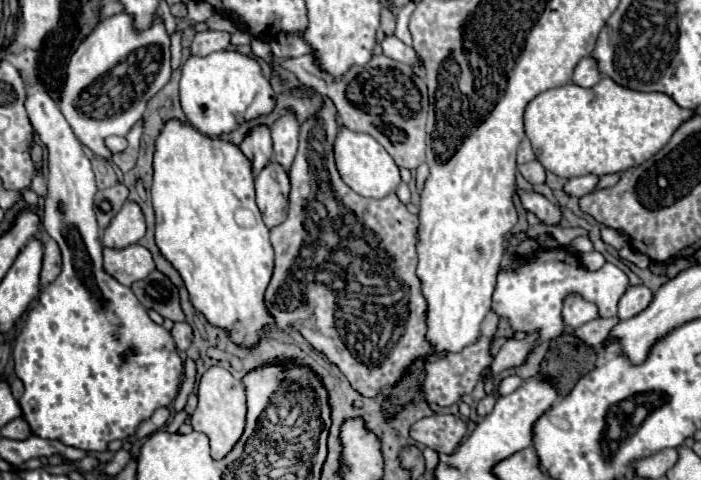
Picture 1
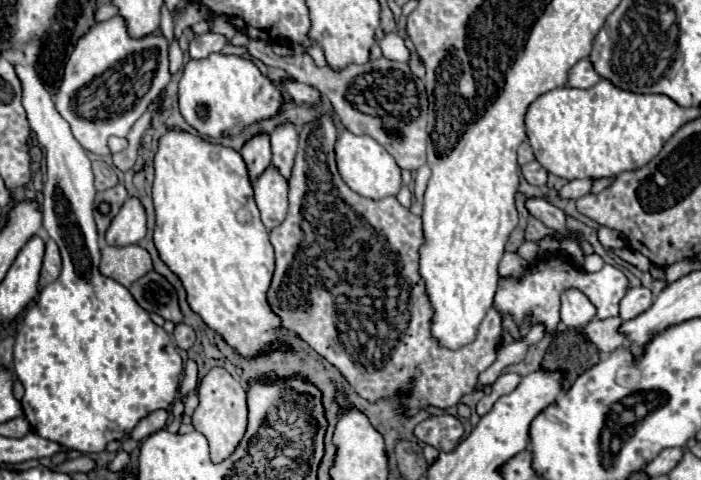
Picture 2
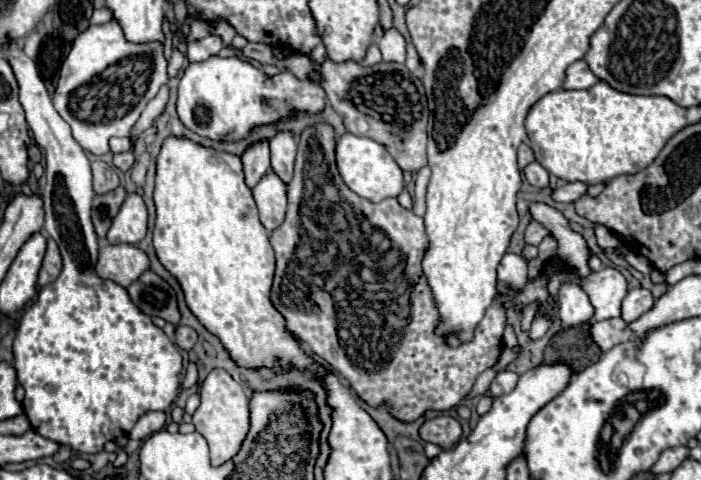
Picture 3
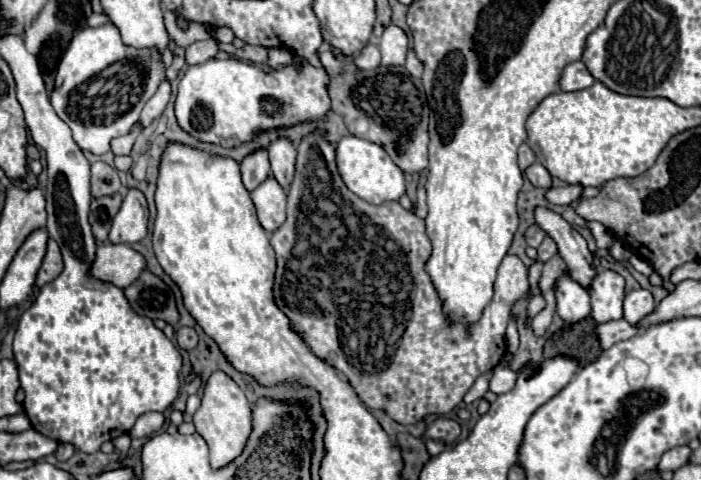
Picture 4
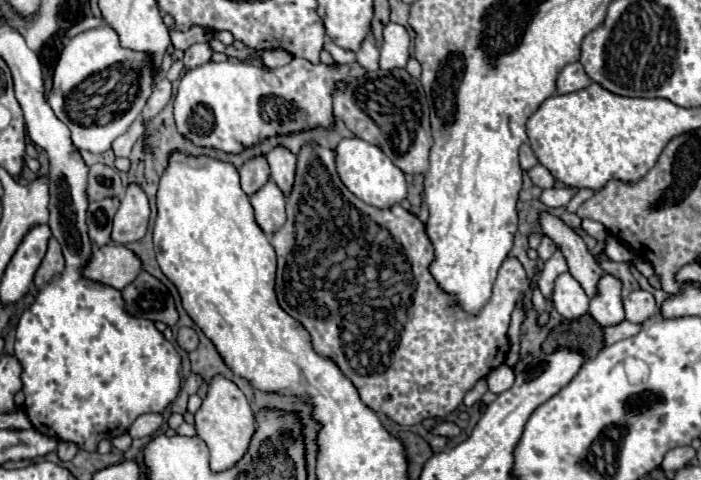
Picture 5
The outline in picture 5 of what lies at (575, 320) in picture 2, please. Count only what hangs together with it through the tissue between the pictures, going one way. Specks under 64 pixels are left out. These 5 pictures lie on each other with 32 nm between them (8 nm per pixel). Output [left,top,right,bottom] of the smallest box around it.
[552,272,588,320]

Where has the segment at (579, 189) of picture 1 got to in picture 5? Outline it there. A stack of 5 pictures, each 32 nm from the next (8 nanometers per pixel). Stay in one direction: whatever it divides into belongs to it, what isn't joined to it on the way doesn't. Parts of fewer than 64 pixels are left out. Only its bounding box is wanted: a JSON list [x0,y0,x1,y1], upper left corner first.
[540,188,576,208]

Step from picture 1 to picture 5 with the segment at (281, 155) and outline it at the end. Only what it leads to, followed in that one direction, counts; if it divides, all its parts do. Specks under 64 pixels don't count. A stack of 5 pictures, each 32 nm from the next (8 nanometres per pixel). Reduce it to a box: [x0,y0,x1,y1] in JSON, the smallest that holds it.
[268,148,296,196]

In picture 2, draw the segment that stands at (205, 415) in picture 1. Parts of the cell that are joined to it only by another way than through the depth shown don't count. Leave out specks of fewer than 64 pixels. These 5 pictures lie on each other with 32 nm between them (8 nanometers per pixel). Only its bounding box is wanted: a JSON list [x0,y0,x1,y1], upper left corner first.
[192,368,248,464]

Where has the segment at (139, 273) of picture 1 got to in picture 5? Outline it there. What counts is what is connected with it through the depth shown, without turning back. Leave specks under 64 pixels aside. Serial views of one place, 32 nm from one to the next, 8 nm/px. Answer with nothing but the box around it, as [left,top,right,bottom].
[84,244,140,290]

